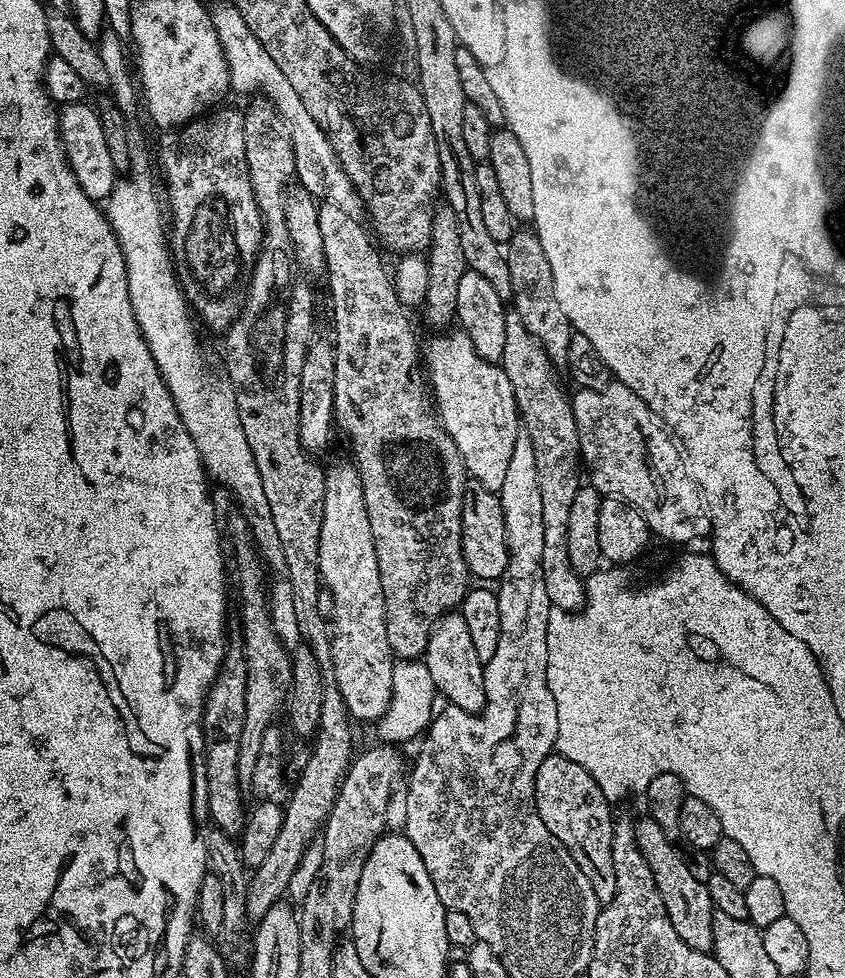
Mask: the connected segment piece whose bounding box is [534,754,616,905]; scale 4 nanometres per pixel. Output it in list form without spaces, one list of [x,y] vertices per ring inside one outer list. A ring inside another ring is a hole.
[[[553,754],[542,758],[542,766],[538,766],[538,774],[534,778],[534,798],[538,814],[542,822],[546,822],[546,830],[550,830],[550,834],[554,834],[554,838],[570,850],[570,858],[574,858],[574,862],[578,862],[578,870],[586,874],[601,905],[608,904],[616,893],[612,849],[614,811],[598,782],[594,782],[594,778],[590,778],[578,762],[570,762],[570,758]]]

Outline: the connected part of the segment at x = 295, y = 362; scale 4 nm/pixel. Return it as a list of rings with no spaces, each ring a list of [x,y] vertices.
[[[259,103],[250,105],[244,112],[244,137],[246,138],[246,162],[252,182],[252,193],[256,199],[260,217],[264,219],[264,243],[247,277],[246,291],[243,293],[236,319],[222,336],[224,368],[228,371],[226,379],[232,385],[232,393],[236,395],[238,418],[242,422],[242,430],[246,430],[246,442],[250,442],[250,454],[254,454],[254,466],[258,466],[258,474],[262,474],[262,491],[268,499],[270,515],[274,517],[274,526],[278,529],[278,538],[282,542],[286,566],[290,569],[290,587],[294,594],[298,634],[302,643],[310,650],[314,650],[314,658],[318,658],[318,666],[322,670],[324,679],[324,693],[322,694],[322,718],[318,722],[314,737],[316,745],[313,746],[312,753],[309,754],[308,761],[305,762],[304,769],[300,772],[300,781],[297,782],[292,797],[284,804],[282,831],[279,832],[274,847],[270,849],[270,854],[266,854],[262,866],[251,869],[248,878],[246,914],[252,922],[260,921],[266,914],[266,910],[270,910],[270,906],[281,903],[287,897],[290,878],[293,878],[302,860],[303,852],[321,835],[324,821],[332,813],[332,807],[340,789],[340,781],[343,780],[354,758],[348,707],[342,694],[336,689],[336,675],[332,661],[332,630],[326,619],[325,609],[324,612],[320,609],[322,581],[318,566],[318,542],[322,530],[325,469],[319,468],[312,461],[313,453],[304,448],[302,438],[298,438],[298,390],[302,382],[302,358],[306,358],[306,350],[309,344],[313,343],[314,335],[312,336],[312,288],[308,285],[309,277],[296,263],[296,249],[290,242],[290,230],[286,230],[286,202],[290,185],[296,175],[294,146],[284,119],[276,113],[271,104]]]

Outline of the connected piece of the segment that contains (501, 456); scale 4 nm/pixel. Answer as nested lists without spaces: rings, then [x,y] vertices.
[[[459,330],[433,338],[428,346],[428,372],[432,378],[430,390],[434,395],[434,411],[440,417],[440,425],[446,430],[446,434],[454,438],[454,446],[458,446],[458,454],[462,454],[462,462],[469,477],[482,482],[482,486],[490,491],[499,493],[506,478],[510,454],[514,451],[514,442],[522,430],[520,411],[516,408],[510,378],[506,378],[499,363],[482,359],[478,350],[474,350],[470,338],[466,338],[466,334]]]

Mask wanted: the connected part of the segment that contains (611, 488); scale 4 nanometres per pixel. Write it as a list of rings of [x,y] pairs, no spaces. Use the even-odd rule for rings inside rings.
[[[613,382],[602,386],[602,390],[586,390],[576,388],[571,393],[572,413],[578,426],[578,442],[580,455],[586,476],[590,479],[591,487],[600,491],[601,497],[613,496],[638,510],[642,518],[646,518],[648,529],[653,537],[661,536],[672,544],[688,544],[691,540],[700,540],[712,531],[712,523],[704,500],[700,497],[700,489],[690,475],[689,465],[682,455],[675,439],[667,428],[652,413],[650,406],[634,394],[627,386]]]

